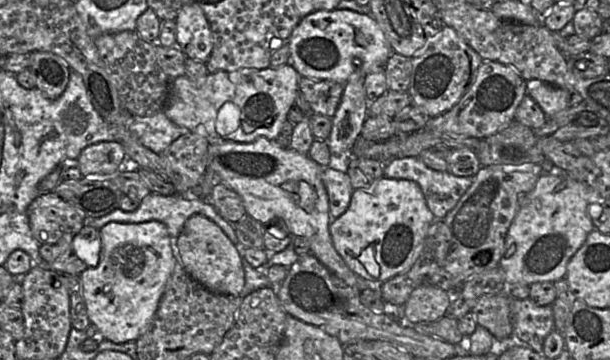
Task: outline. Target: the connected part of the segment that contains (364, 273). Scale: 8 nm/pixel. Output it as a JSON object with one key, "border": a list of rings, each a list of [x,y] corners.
{"border":[[[383,176],[369,188],[353,191],[347,210],[331,220],[329,231],[334,248],[353,272],[366,280],[385,282],[413,265],[422,251],[429,226],[434,219],[419,184],[408,179]]]}

